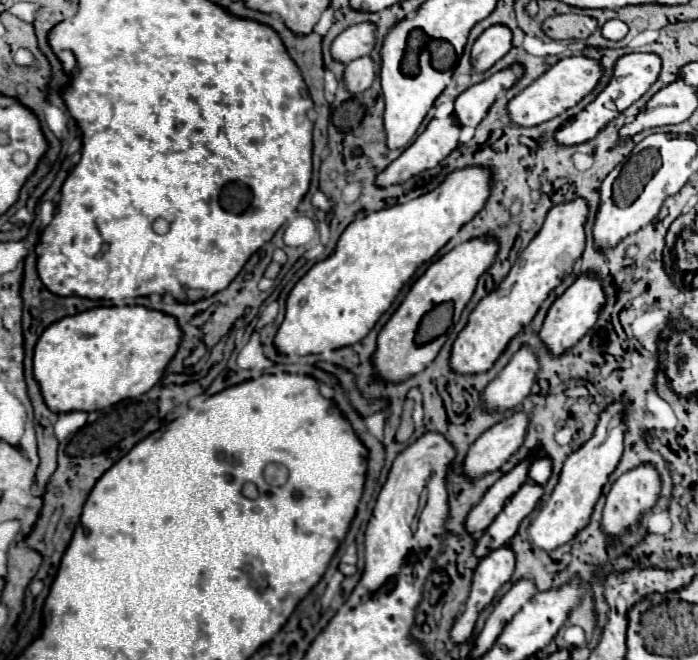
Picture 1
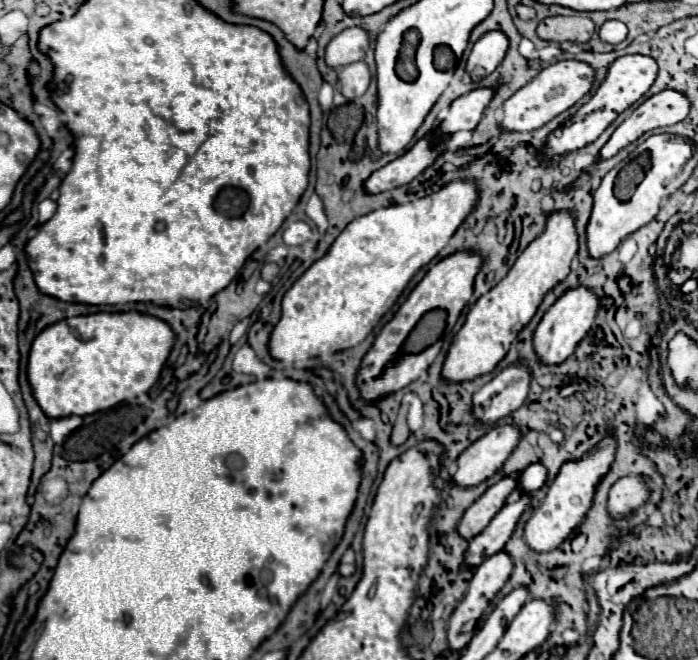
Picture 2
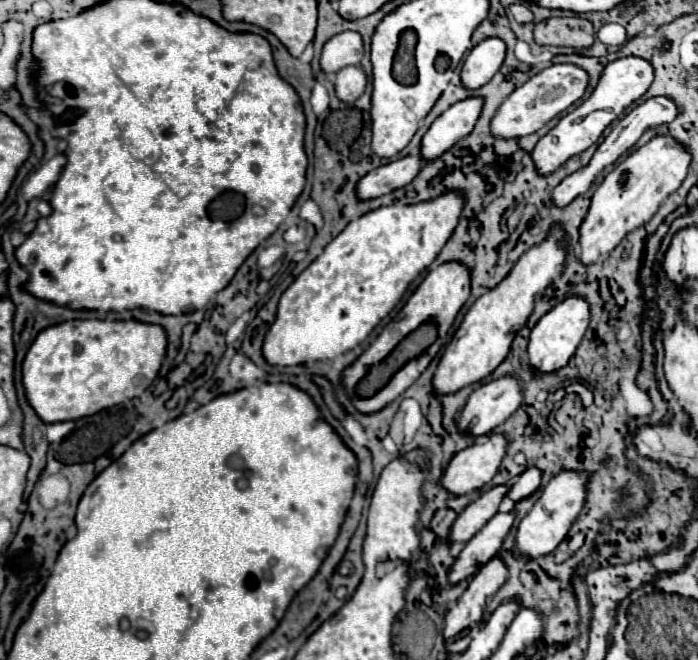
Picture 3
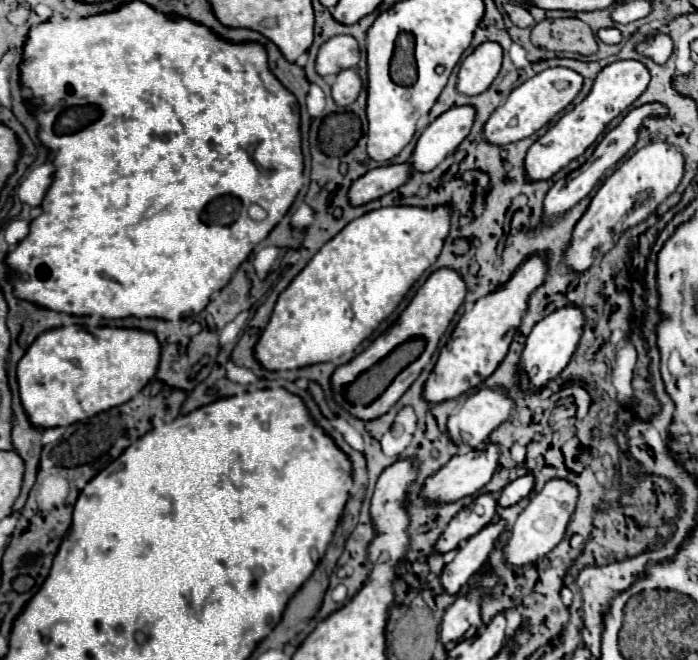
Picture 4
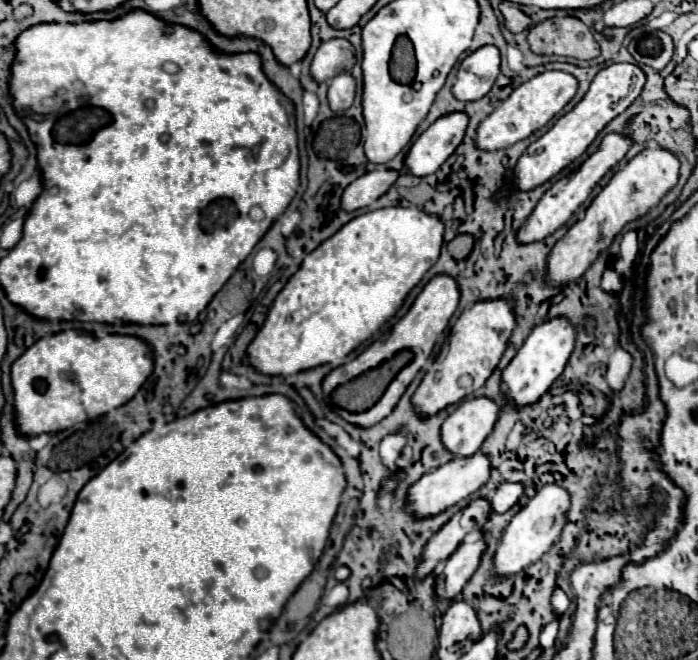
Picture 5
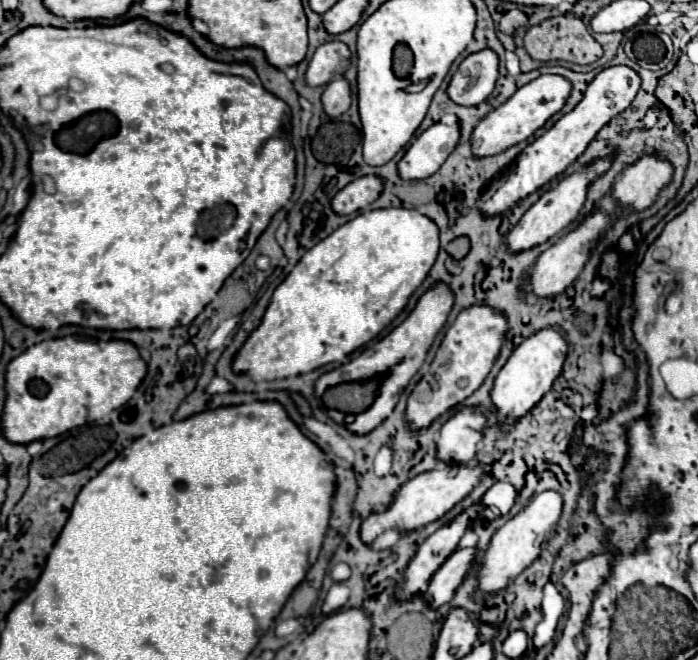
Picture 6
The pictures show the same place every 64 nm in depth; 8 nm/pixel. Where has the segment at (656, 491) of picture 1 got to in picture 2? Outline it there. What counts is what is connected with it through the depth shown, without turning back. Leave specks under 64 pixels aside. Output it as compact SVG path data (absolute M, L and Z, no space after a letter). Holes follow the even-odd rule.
M632 474L620 478L612 488L608 496L608 516L612 520L622 520L632 516L634 510L638 510L642 504L650 500L650 478L642 474Z

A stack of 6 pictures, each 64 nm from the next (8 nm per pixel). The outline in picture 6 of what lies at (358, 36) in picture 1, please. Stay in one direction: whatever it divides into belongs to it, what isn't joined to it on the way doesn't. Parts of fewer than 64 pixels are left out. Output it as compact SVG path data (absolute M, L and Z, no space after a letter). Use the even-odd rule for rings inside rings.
M326 42L322 44L306 70L306 82L308 86L322 86L334 80L336 76L342 76L350 68L350 48L340 42Z

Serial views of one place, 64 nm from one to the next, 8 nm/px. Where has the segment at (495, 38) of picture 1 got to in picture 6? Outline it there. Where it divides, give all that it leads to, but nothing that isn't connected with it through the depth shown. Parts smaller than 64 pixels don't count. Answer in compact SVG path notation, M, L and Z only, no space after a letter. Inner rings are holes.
M484 48L462 60L448 86L448 96L456 104L476 106L490 96L496 78L498 78L498 54L490 48Z

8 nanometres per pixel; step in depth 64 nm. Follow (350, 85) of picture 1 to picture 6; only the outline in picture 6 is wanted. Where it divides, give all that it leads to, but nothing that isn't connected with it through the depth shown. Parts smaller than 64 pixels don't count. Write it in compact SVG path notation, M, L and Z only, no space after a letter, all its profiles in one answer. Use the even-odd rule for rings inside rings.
M344 76L334 78L322 94L322 104L324 104L324 110L328 112L328 116L332 116L332 118L338 118L340 114L344 114L352 104L350 82Z

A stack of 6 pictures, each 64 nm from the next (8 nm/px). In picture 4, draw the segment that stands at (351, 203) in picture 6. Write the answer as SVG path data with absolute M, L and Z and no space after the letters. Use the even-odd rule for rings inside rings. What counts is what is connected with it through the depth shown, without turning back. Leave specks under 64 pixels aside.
M410 162L388 164L388 166L368 170L350 188L348 198L352 200L352 206L372 202L376 198L382 198L382 196L390 194L392 190L398 190L402 184L406 184L410 180L410 176L412 176L410 170L412 170Z

